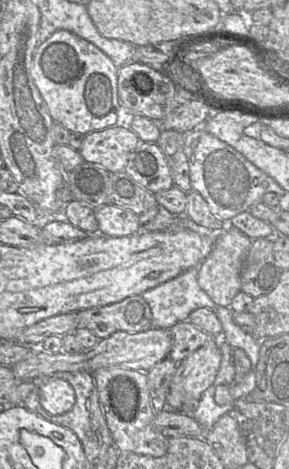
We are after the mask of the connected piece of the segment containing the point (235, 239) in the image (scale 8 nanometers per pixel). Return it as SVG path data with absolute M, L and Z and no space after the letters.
M230 226L220 232L210 254L198 267L197 281L200 288L219 307L229 307L233 298L241 291L241 269L251 249L252 240L241 230Z

